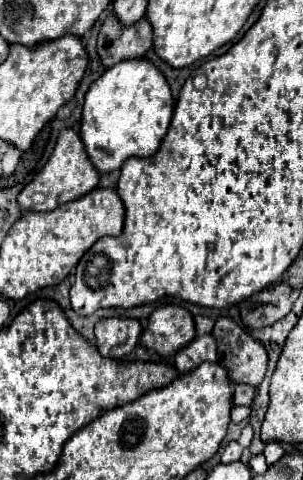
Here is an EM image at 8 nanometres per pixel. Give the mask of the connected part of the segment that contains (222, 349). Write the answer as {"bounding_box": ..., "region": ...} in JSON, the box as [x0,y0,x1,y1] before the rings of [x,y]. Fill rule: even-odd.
{"bounding_box":[211,316,269,388],"region":[[[219,316],[215,320],[211,336],[217,340],[219,364],[229,370],[231,380],[257,388],[267,372],[269,356],[265,346],[229,316]]]}

